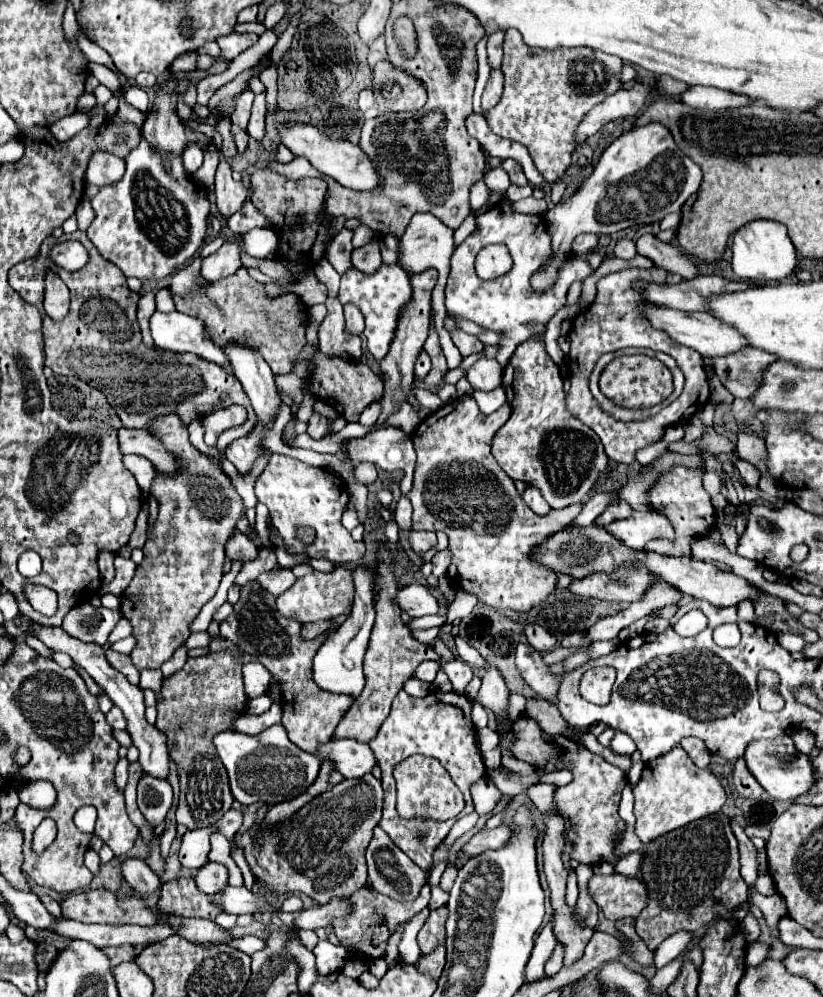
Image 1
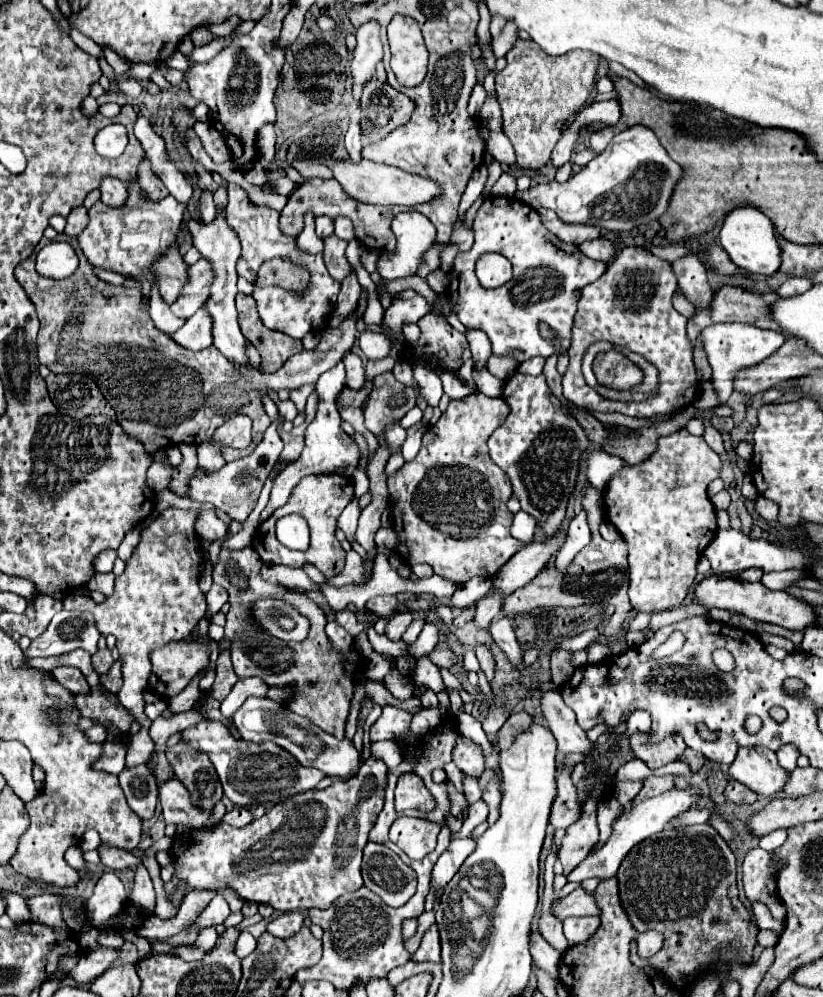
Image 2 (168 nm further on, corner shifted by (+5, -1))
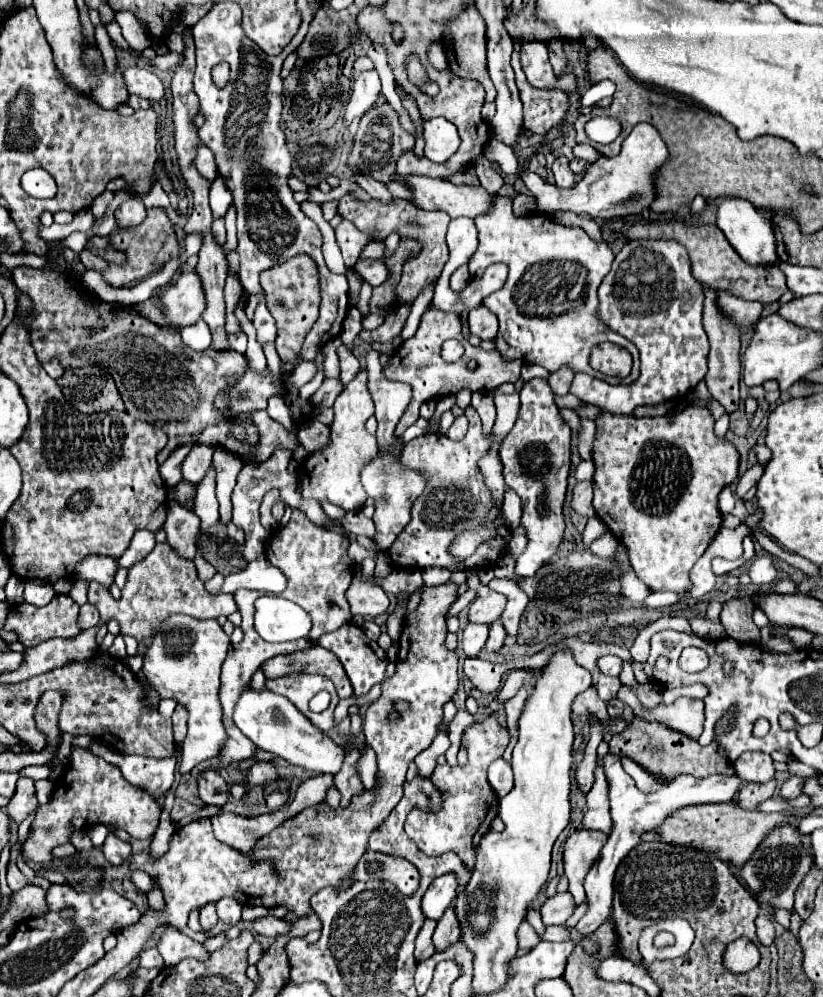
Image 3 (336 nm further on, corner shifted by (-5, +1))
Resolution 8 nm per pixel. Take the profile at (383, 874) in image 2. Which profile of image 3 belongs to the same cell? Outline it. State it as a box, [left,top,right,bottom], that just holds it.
[350,849,420,895]

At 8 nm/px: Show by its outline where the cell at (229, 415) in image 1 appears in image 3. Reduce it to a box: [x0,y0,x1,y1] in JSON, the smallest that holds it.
[196,467,220,527]

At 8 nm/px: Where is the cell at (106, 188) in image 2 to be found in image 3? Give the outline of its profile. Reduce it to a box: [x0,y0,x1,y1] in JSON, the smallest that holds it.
[116,199,146,229]

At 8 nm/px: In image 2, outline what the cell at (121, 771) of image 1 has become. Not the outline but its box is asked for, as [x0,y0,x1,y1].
[96,741,126,775]

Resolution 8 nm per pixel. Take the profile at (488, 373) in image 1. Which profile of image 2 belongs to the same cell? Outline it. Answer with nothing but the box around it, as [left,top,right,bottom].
[466,329,492,371]

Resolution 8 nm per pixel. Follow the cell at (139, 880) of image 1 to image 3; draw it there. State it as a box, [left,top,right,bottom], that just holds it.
[102,833,132,865]

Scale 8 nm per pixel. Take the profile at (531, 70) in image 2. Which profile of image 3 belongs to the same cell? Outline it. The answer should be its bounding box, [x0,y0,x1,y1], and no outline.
[520,41,578,93]

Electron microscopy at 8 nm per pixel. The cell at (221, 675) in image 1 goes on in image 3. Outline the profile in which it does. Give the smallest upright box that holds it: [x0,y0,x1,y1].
[198,771,230,807]

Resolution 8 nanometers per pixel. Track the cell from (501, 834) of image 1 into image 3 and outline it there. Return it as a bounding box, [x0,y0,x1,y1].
[422,873,458,921]

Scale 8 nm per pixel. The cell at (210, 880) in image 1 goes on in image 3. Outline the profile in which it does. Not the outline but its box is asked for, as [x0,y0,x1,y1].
[200,903,218,931]

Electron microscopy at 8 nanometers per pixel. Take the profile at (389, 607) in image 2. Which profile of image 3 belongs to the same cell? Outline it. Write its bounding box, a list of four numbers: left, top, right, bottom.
[346,579,388,617]

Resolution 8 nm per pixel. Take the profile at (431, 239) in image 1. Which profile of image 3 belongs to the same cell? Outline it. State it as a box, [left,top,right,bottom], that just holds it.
[354,259,388,287]

